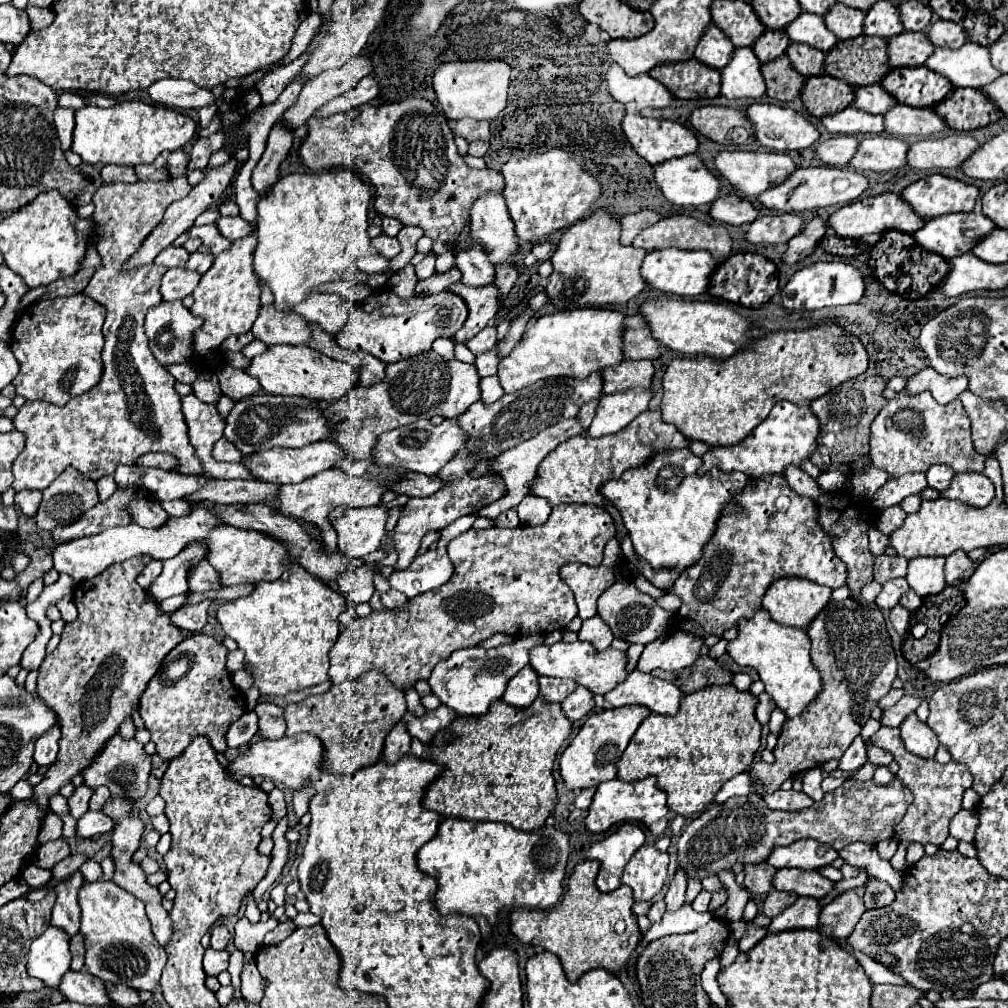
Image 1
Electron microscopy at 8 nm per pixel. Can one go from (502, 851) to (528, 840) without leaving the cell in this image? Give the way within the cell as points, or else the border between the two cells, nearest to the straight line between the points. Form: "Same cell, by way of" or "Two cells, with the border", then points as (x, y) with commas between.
Same cell, by way of (503, 851), (512, 844)

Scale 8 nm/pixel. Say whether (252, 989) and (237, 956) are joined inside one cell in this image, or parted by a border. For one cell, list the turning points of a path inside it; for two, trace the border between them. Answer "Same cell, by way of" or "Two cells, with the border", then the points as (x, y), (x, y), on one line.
Two cells, with the border (244, 965), (244, 967), (242, 967), (242, 973), (240, 973), (240, 979), (242, 981), (241, 991), (244, 998)

